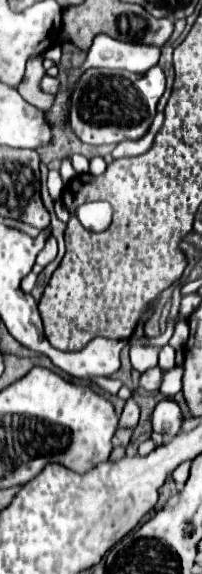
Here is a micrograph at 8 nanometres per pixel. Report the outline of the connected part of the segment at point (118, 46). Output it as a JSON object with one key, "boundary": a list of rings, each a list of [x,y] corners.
{"boundary":[[[98,34],[88,50],[88,58],[78,70],[70,70],[70,84],[76,84],[86,68],[122,68],[136,74],[148,72],[158,64],[160,48],[152,44],[130,44],[114,40],[106,34]]]}

